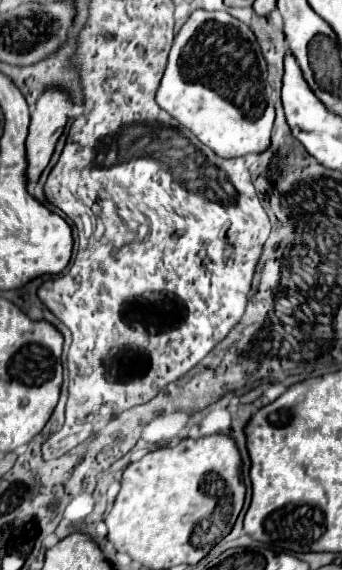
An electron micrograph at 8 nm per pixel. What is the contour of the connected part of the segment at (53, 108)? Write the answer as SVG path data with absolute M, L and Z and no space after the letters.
M48 88L31 112L30 134L26 138L26 182L36 184L48 166L54 144L60 138L72 104L60 88Z

